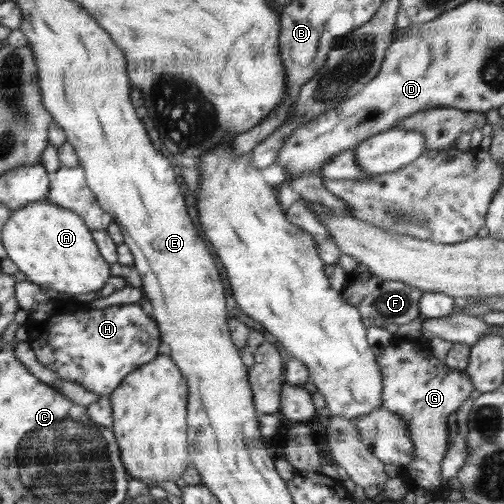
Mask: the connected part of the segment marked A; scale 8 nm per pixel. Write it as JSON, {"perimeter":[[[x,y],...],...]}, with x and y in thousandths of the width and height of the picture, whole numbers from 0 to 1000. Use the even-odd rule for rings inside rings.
{"perimeter":[[[95,397],[60,401],[26,417],[2,468],[16,512],[56,556],[79,569],[113,575],[135,595],[149,583],[198,577],[222,546],[218,522],[200,506],[169,435]]]}

